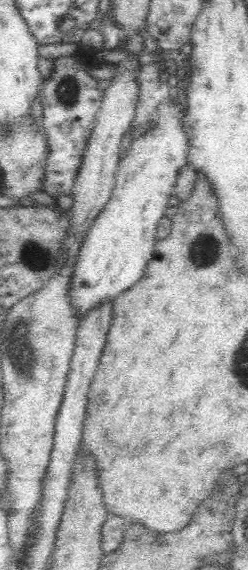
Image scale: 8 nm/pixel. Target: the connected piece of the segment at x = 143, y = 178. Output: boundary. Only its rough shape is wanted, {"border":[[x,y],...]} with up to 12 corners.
{"border":[[172,90],[119,159],[72,274],[80,316],[142,278],[178,175]]}

